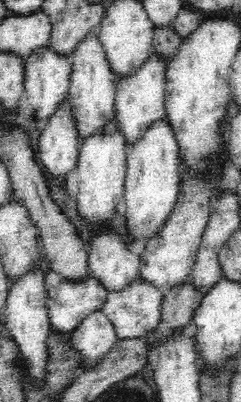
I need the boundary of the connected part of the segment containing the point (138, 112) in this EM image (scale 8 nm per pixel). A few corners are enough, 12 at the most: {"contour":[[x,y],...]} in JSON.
{"contour":[[154,50],[117,79],[128,145],[166,114],[166,57]]}

